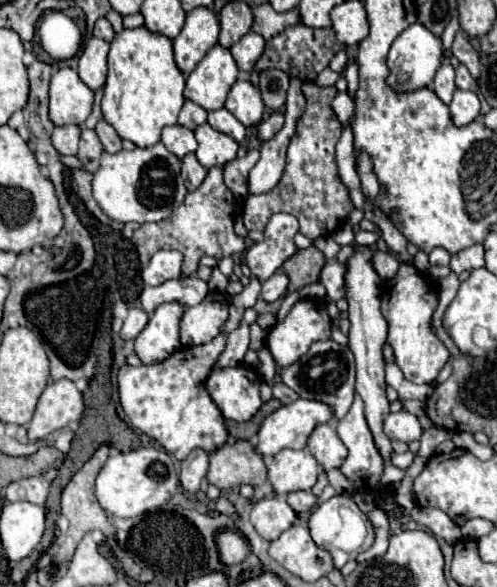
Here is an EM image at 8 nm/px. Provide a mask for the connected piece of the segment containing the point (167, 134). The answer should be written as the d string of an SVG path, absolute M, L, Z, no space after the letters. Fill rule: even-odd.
M173 125L173 127L165 127L163 135L161 135L163 145L175 153L179 159L185 157L187 153L193 153L197 149L197 139L193 135L191 129L185 129L181 125Z

